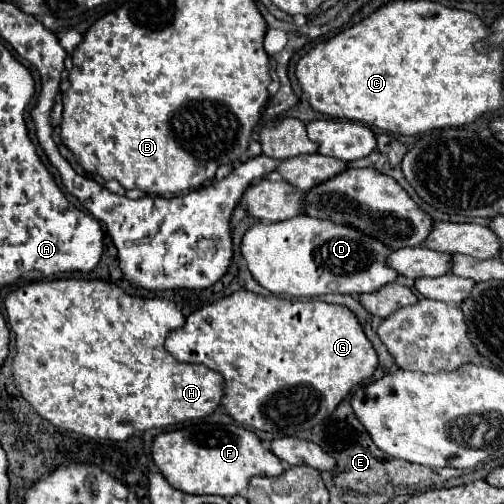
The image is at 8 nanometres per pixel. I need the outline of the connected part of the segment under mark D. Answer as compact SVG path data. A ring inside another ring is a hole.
M306 213L278 221L254 223L242 239L242 255L254 279L274 295L312 299L328 293L374 293L388 283L400 281L396 269L386 265L392 249L382 241L354 229L352 225L334 225L318 221Z

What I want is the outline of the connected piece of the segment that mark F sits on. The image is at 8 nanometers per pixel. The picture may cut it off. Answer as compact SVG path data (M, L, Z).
M196 423L154 439L152 457L162 475L172 487L192 495L222 495L232 499L248 489L252 477L282 475L284 465L274 453L264 447L262 439L242 425L214 425Z

